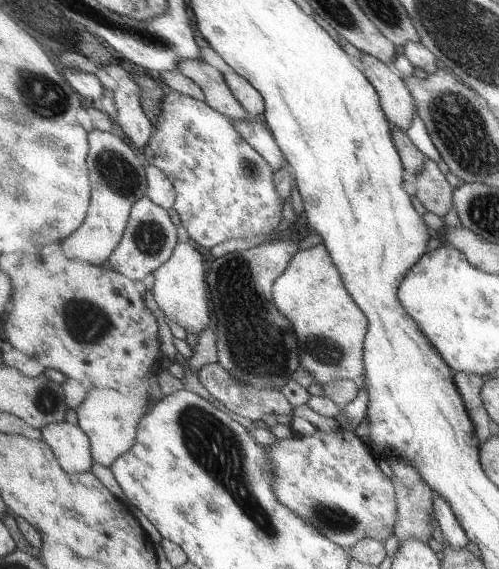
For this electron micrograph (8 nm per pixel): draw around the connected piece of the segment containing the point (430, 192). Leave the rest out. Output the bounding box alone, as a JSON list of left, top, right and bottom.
[414,158,456,218]

